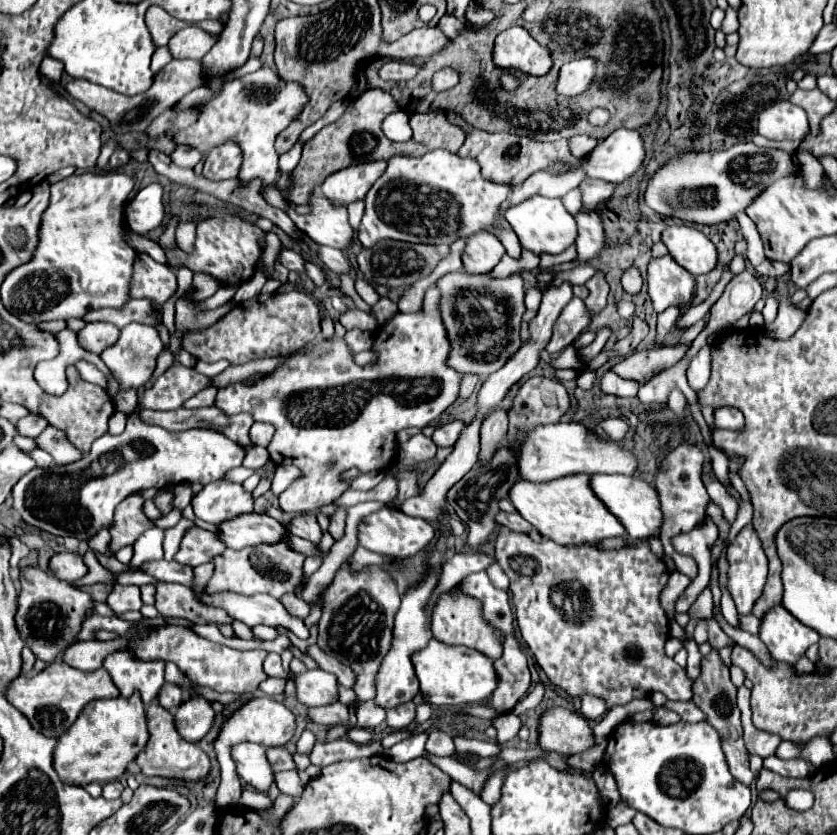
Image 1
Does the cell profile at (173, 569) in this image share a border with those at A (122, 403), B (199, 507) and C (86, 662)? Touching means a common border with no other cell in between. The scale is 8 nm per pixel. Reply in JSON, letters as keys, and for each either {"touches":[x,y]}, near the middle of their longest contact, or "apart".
{"A":"apart","B":"apart","C":"apart"}

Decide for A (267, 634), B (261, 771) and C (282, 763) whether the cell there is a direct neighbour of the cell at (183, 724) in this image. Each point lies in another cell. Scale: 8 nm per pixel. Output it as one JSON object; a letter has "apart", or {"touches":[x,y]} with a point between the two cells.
{"A":"apart","B":"apart","C":"apart"}

